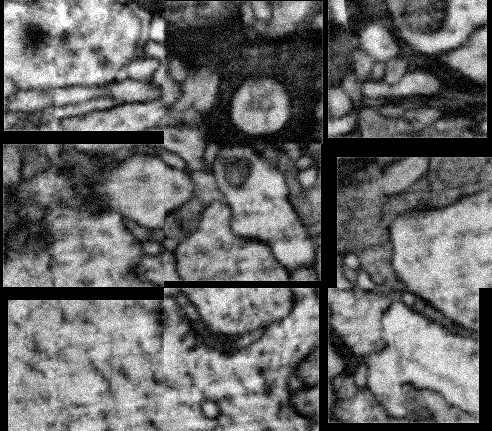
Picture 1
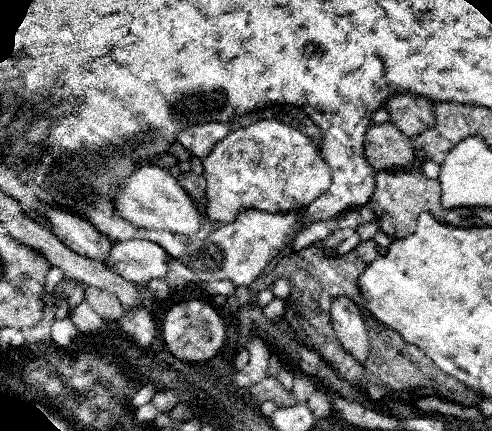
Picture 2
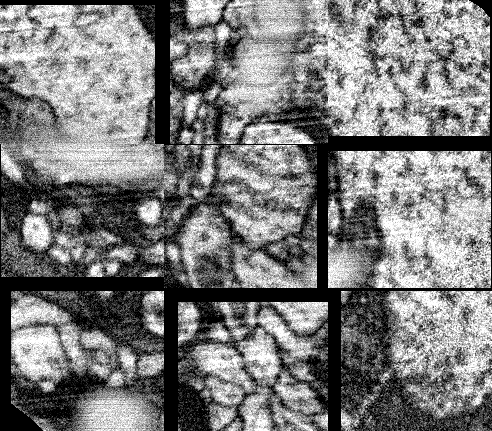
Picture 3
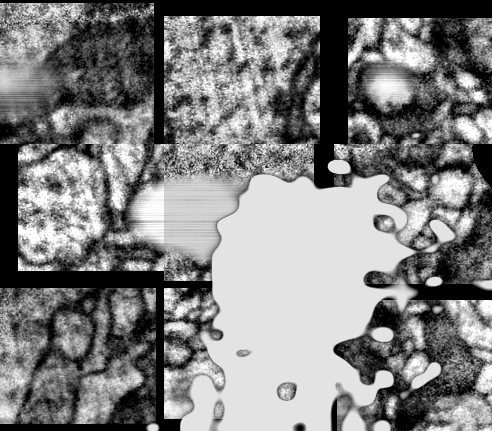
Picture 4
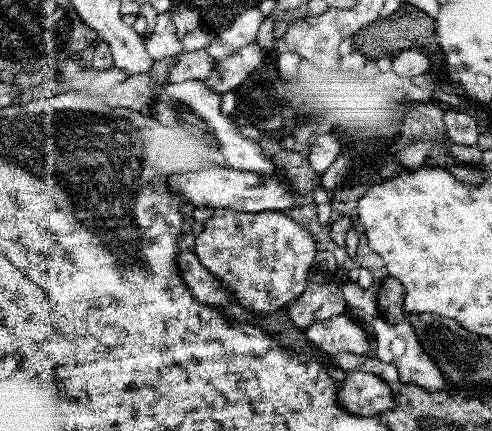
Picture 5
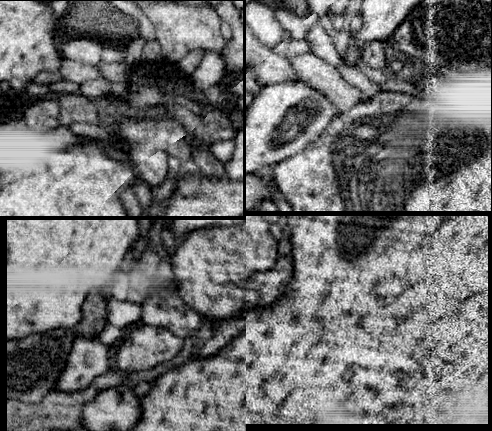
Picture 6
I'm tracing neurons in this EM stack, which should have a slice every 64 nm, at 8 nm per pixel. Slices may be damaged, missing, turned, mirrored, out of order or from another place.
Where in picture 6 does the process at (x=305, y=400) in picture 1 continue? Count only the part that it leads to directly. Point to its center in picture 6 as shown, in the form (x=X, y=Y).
(x=117, y=409)

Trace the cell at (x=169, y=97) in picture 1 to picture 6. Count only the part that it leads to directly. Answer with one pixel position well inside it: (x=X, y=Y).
(x=272, y=70)

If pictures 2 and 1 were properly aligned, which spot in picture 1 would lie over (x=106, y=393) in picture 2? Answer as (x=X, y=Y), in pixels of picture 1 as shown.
(x=217, y=8)

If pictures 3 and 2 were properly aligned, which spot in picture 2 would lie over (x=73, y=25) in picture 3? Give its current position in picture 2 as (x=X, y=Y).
(x=487, y=296)

